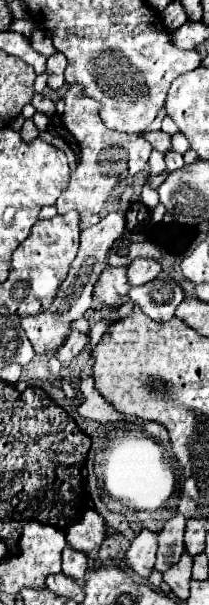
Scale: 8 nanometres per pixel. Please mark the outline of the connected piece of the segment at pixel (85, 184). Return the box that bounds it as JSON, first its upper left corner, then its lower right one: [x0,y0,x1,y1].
[55,84,151,214]

